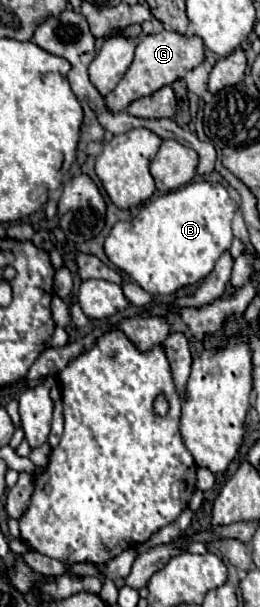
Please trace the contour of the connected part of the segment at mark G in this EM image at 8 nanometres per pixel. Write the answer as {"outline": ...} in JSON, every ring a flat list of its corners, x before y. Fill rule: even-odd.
{"outline":[[160,31,152,35,144,35,138,41,138,51,126,75,120,79,116,89,106,95,106,103,110,111,124,111,130,101,152,95,164,85,172,85,176,79,182,79,188,71,198,67,204,61,204,41,196,35,186,37,176,31]]}

